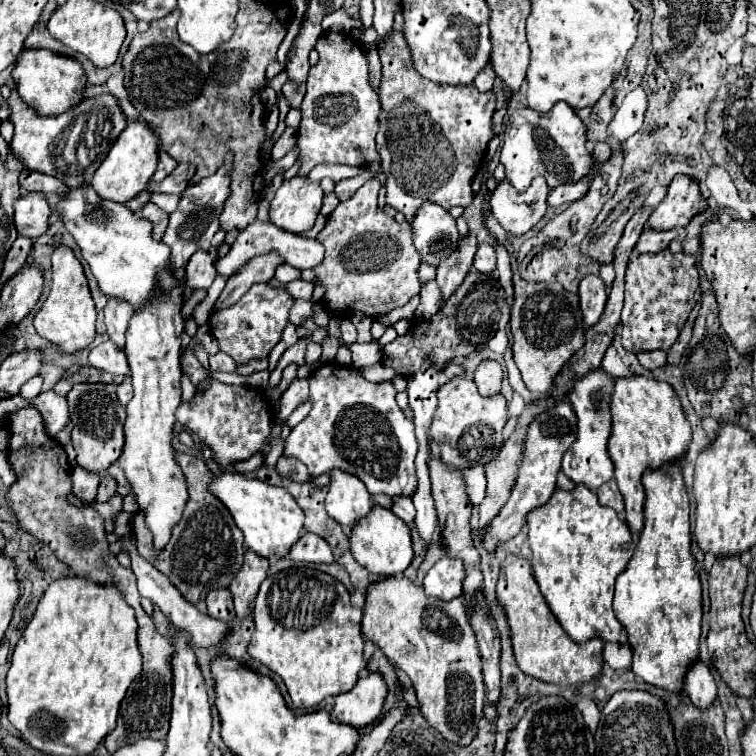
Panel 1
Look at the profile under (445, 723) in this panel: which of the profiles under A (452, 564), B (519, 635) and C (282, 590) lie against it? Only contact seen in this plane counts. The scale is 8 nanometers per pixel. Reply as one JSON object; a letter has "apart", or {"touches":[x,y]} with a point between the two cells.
{"A":{"touches":[438,597]},"B":"apart","C":{"touches":[359,625]}}

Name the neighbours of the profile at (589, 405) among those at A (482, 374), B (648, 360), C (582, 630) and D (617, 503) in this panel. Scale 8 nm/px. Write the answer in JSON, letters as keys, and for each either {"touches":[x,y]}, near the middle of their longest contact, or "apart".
{"A":"apart","B":"apart","C":{"touches":[586,487]},"D":{"touches":[604,483]}}

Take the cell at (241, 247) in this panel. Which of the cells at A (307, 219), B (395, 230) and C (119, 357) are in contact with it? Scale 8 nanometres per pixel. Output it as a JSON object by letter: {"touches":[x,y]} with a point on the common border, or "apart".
{"A":{"touches":[284,229]},"B":{"touches":[323,252]},"C":"apart"}

